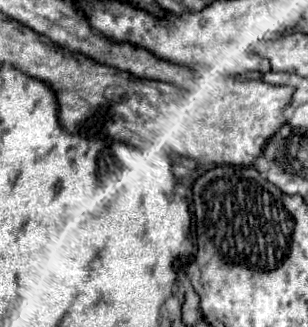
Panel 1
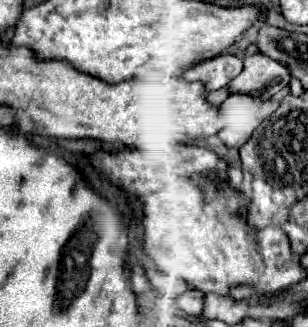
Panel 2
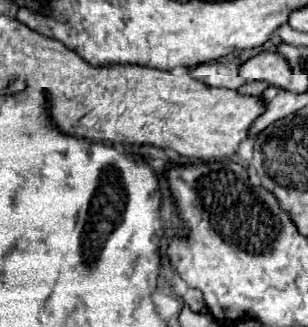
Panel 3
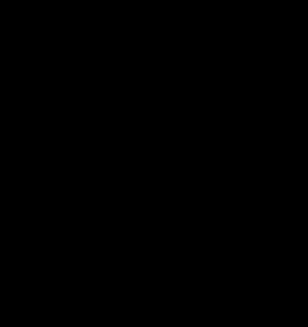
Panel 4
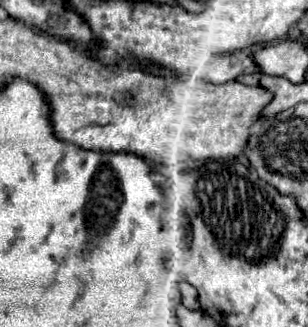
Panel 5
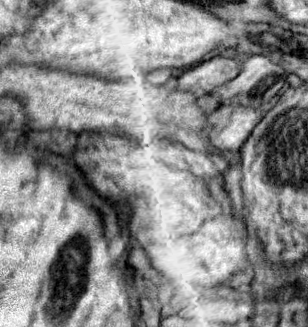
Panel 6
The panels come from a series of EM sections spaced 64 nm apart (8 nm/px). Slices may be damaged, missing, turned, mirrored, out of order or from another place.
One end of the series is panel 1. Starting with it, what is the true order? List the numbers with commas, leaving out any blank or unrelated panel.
1, 5, 3, 2, 6

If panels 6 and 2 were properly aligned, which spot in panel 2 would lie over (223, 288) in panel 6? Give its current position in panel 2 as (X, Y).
(220, 287)

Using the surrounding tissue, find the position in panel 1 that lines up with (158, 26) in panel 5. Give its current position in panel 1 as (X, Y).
(154, 24)

